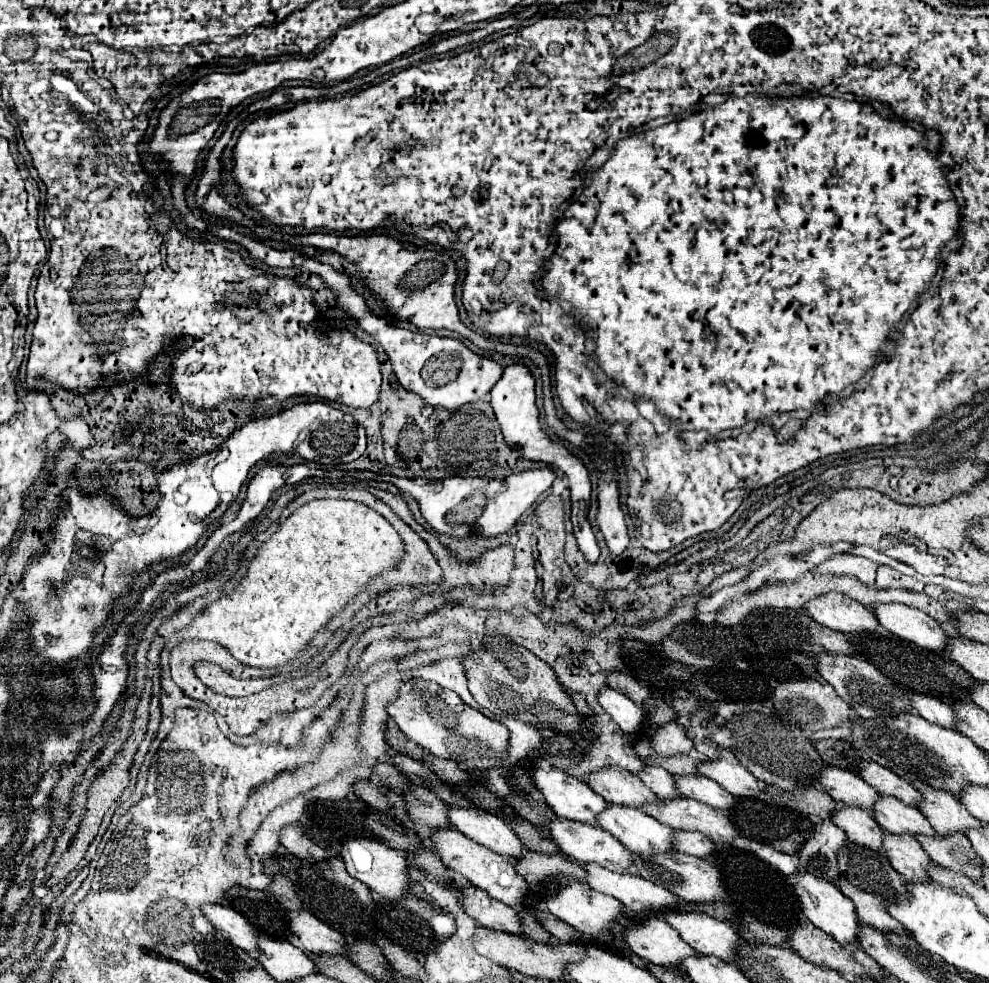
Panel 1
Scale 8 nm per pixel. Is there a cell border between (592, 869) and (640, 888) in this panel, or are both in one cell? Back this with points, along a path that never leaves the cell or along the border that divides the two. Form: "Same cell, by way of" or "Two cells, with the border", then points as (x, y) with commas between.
Same cell, by way of (634, 888)

